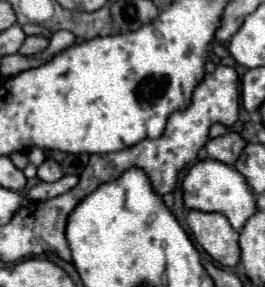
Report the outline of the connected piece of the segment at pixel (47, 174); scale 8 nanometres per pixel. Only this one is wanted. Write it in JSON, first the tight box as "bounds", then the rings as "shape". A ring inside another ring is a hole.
{"bounds":[38,158,64,182],"shape":[[[46,158],[40,166],[38,166],[38,178],[44,180],[44,182],[56,182],[60,180],[64,174],[62,174],[62,168],[56,160],[52,158]]]}

